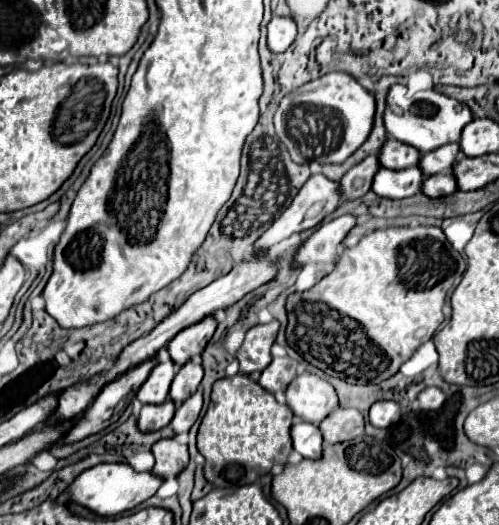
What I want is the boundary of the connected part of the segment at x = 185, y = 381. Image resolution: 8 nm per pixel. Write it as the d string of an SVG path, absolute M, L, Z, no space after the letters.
M200 360L186 362L178 370L178 374L174 376L174 382L172 382L172 388L170 388L170 398L176 404L184 402L190 394L196 392L200 382L202 382L202 362Z

